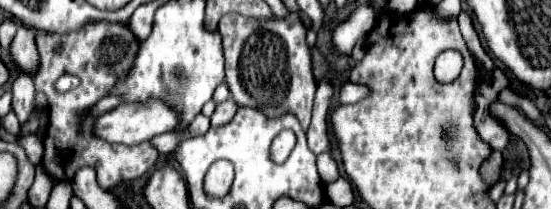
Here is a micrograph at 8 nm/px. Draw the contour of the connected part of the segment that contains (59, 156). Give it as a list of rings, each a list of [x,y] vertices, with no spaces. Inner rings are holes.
[[[94,23],[68,35],[36,31],[36,45],[40,51],[40,69],[34,77],[34,85],[36,91],[46,93],[50,103],[50,119],[44,137],[42,167],[56,181],[72,181],[74,173],[80,167],[90,165],[96,169],[98,183],[102,189],[110,189],[122,181],[138,179],[144,173],[148,173],[158,159],[158,151],[150,143],[138,147],[126,147],[126,145],[110,145],[106,141],[100,141],[90,133],[94,117],[86,117],[82,129],[78,131],[78,117],[84,113],[84,109],[88,105],[94,105],[100,97],[106,97],[112,85],[116,85],[132,67],[140,43],[136,41],[136,37],[132,37],[128,25]],[[64,73],[80,77],[82,85],[66,93],[58,93],[54,89],[54,83]]]

